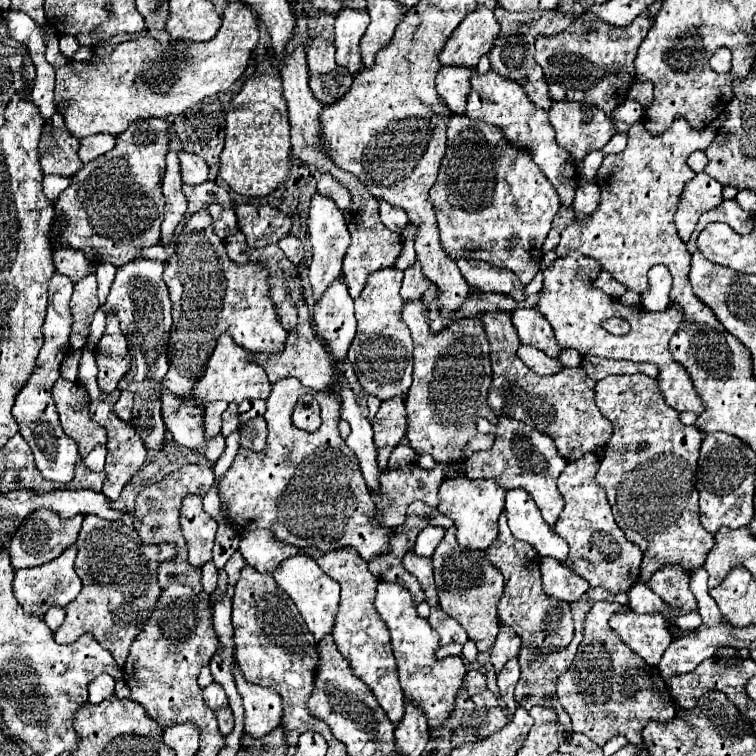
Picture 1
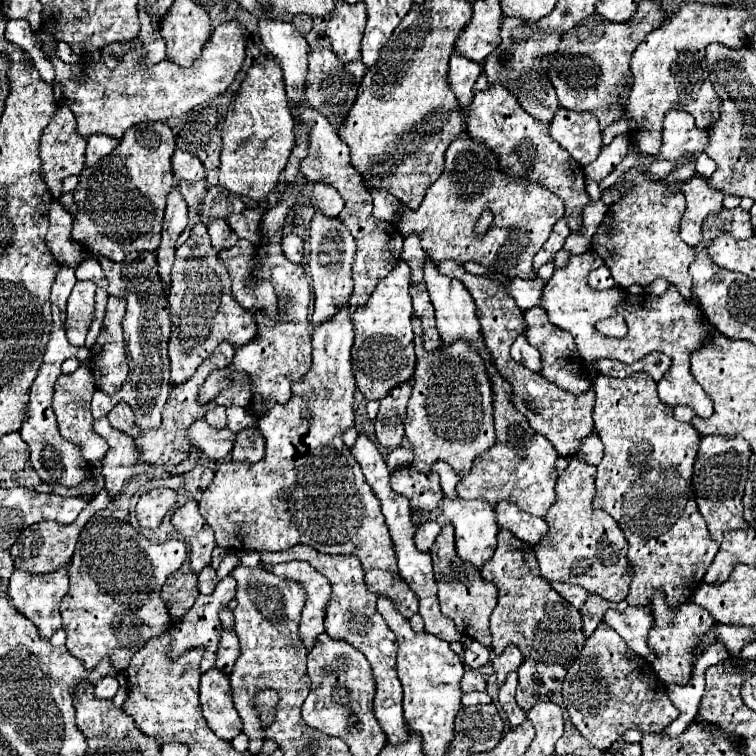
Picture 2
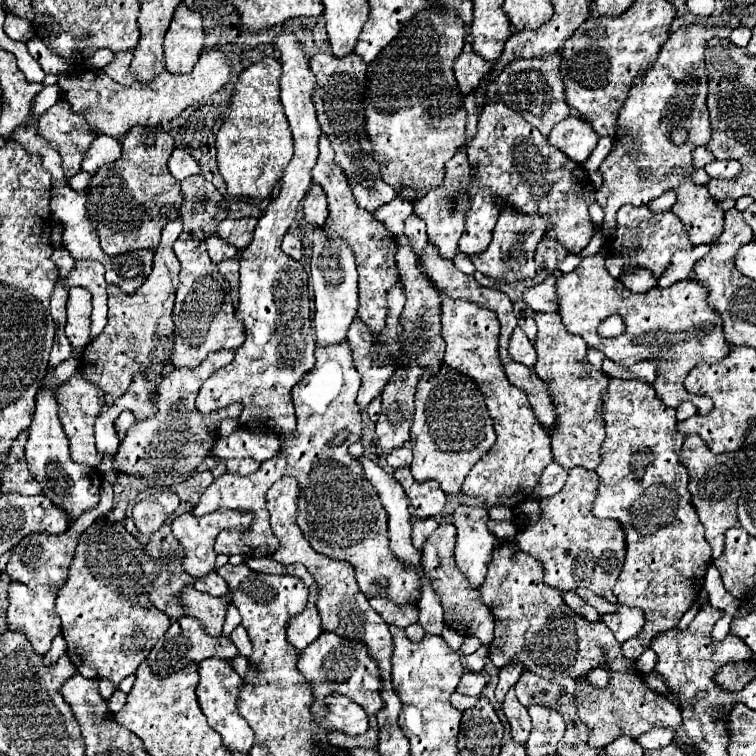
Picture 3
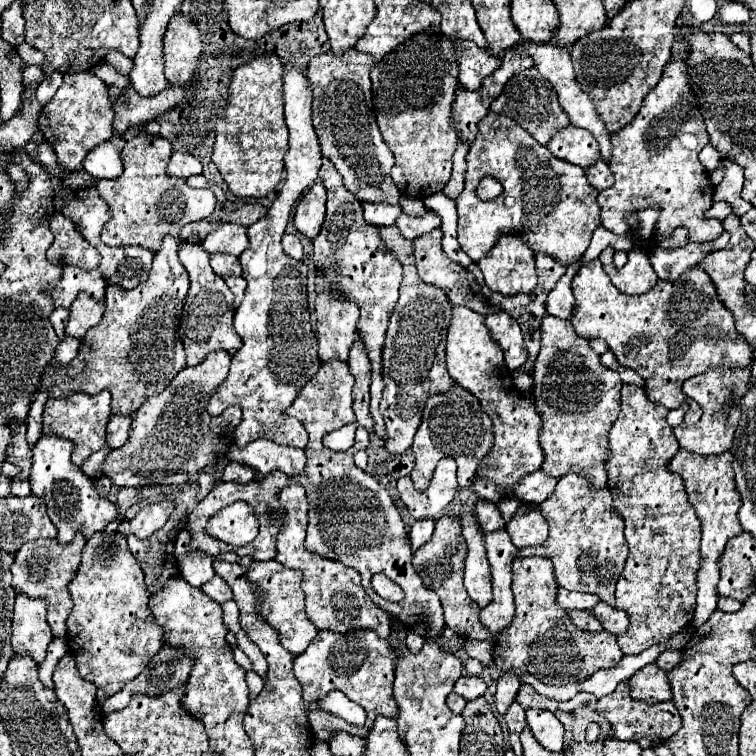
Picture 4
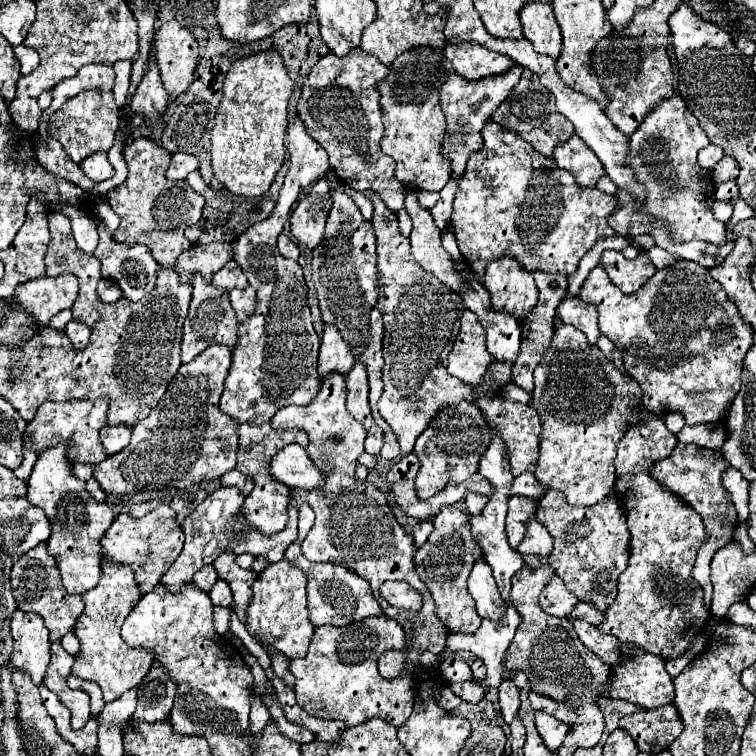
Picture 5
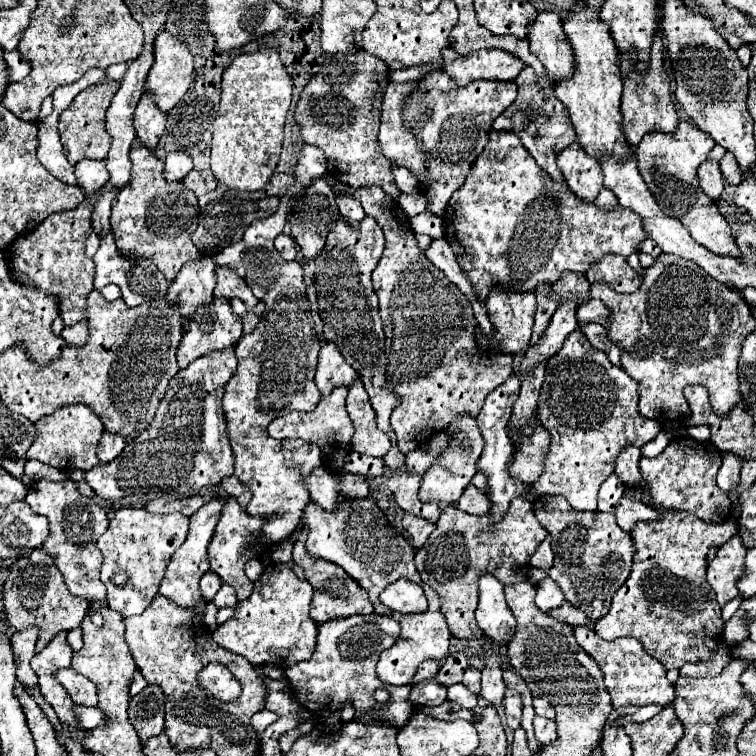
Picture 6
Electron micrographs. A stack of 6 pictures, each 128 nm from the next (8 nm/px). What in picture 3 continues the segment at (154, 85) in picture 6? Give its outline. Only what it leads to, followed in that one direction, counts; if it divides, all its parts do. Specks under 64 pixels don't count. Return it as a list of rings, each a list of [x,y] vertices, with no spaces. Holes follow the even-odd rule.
[[[180,4],[176,8],[176,14],[170,22],[164,40],[166,70],[172,74],[192,72],[202,48],[204,48],[202,18],[198,12],[192,12],[184,4]]]

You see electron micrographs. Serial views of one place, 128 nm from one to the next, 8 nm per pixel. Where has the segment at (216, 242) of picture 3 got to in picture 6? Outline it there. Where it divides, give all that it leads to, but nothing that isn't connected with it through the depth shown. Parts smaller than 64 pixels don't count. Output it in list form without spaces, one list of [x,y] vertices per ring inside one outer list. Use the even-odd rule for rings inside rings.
[[[220,266],[216,270],[214,296],[224,296],[228,300],[240,298],[248,308],[252,308],[252,306],[258,304],[258,298],[252,294],[252,290],[248,288],[248,284],[232,268],[226,268],[226,266]]]

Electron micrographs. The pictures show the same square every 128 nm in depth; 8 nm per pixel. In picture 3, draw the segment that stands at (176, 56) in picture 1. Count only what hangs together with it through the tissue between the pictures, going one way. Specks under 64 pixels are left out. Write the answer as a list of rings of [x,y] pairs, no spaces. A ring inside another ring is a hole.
[[[204,50],[200,60],[196,62],[194,70],[190,74],[170,74],[162,72],[154,82],[140,84],[134,82],[132,86],[116,84],[112,78],[108,78],[102,70],[90,70],[82,76],[72,76],[70,72],[58,74],[62,88],[62,98],[70,102],[74,112],[80,112],[88,118],[88,124],[98,132],[106,136],[120,138],[124,136],[132,126],[158,126],[160,122],[172,120],[180,116],[182,110],[186,110],[194,102],[202,102],[210,98],[214,92],[218,92],[230,78],[230,64],[226,54],[220,50]]]

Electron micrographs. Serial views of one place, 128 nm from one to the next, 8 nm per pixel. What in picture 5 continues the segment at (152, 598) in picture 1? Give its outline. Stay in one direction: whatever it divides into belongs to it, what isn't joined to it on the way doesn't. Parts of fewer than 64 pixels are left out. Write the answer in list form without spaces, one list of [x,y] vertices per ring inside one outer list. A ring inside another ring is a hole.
[[[112,562],[102,566],[100,584],[82,596],[86,608],[74,626],[74,634],[80,640],[80,652],[76,654],[72,674],[82,680],[96,682],[104,692],[104,702],[112,702],[120,698],[124,692],[128,692],[130,688],[134,688],[136,684],[140,684],[140,680],[150,672],[154,662],[150,650],[142,652],[130,648],[120,636],[120,626],[124,624],[138,596],[140,594],[132,578],[132,568],[124,564],[112,564]]]

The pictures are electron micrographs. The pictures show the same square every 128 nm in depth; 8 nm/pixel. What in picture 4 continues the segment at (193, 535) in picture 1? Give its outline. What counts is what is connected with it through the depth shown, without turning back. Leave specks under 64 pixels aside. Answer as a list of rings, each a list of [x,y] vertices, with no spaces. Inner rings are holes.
[[[236,502],[210,518],[206,532],[228,544],[250,544],[258,534],[258,520],[244,502]],[[182,530],[176,538],[176,558],[182,570],[182,578],[200,588],[202,584],[206,584],[210,578],[214,578],[214,568],[212,568],[212,558],[202,554],[202,552],[188,552],[188,544],[190,544],[190,534],[188,530]]]

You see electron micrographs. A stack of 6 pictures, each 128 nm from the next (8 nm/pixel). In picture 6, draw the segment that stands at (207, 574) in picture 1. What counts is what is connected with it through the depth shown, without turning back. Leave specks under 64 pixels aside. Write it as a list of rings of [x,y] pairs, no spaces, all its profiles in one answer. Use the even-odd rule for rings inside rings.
[[[224,584],[224,586],[220,588],[220,592],[214,596],[214,604],[216,604],[218,608],[224,608],[224,606],[228,606],[228,608],[236,608],[238,598],[236,598],[234,590],[232,590],[228,584]]]

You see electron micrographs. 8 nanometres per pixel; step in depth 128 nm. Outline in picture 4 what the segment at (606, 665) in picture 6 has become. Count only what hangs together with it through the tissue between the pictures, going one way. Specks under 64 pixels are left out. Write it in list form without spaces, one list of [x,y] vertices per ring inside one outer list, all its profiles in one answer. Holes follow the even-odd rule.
[[[574,610],[568,614],[572,624],[576,624],[576,628],[580,628],[582,632],[602,632],[602,624],[596,620],[596,616],[592,616],[586,610]],[[656,662],[646,664],[646,668],[638,670],[630,680],[630,696],[636,700],[642,700],[646,704],[666,702],[672,700],[668,674],[656,666]]]

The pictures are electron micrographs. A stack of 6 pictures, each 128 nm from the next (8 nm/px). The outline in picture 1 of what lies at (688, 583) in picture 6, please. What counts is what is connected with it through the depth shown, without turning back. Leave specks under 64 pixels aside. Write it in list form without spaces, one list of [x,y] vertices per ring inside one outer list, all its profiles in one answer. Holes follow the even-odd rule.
[[[608,376],[596,382],[596,404],[612,424],[612,436],[604,446],[600,458],[600,468],[596,472],[596,482],[606,490],[608,502],[616,524],[624,530],[626,538],[640,546],[644,558],[640,564],[638,582],[646,584],[650,576],[664,564],[680,564],[692,574],[692,568],[704,564],[708,552],[714,546],[714,534],[702,528],[698,514],[698,490],[694,486],[694,472],[698,462],[698,450],[704,438],[696,426],[686,426],[678,420],[678,412],[670,408],[658,390],[658,382],[644,376]]]

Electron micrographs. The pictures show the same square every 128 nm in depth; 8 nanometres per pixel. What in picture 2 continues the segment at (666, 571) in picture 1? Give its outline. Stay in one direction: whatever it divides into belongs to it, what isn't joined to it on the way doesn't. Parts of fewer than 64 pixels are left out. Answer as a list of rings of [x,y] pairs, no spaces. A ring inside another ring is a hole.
[[[660,592],[652,598],[652,616],[654,626],[648,634],[648,646],[652,652],[656,652],[656,660],[652,662],[652,670],[656,672],[656,678],[664,684],[688,684],[694,670],[692,652],[696,650],[696,644],[700,642],[700,636],[704,636],[704,628],[712,626],[712,616],[702,606],[688,600],[688,604],[678,606],[676,610],[670,610],[664,602],[664,596]]]

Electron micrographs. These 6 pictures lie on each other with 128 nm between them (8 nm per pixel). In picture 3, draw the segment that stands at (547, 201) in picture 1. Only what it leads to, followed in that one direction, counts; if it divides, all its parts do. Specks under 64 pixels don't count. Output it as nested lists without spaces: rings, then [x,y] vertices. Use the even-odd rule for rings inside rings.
[[[458,150],[452,160],[446,162],[446,178],[444,178],[444,184],[440,188],[434,188],[432,192],[428,192],[422,200],[414,202],[414,214],[420,216],[426,226],[428,226],[428,238],[432,244],[438,246],[440,254],[444,258],[454,258],[458,254],[458,240],[460,240],[460,234],[464,230],[464,214],[470,206],[470,200],[466,198],[466,190],[472,182],[472,170],[468,166],[468,158],[466,158],[466,152],[464,150]],[[504,206],[502,214],[498,218],[498,224],[494,228],[494,238],[492,238],[488,250],[482,254],[470,256],[470,260],[476,266],[476,270],[480,270],[488,278],[504,280],[504,282],[528,280],[528,278],[536,276],[534,252],[536,252],[538,242],[544,238],[546,228],[548,228],[548,224],[546,224],[544,216],[528,216],[510,206]]]

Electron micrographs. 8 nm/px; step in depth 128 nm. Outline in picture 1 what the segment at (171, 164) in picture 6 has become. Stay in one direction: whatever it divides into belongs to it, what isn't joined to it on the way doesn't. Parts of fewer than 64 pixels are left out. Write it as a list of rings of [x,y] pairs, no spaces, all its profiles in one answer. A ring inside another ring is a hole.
[[[180,152],[180,172],[184,184],[202,184],[208,180],[208,164],[190,152]]]

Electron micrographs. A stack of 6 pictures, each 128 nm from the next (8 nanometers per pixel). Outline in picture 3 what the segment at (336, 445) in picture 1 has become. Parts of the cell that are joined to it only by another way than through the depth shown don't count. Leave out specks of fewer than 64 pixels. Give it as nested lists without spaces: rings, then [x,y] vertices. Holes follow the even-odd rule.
[[[348,342],[342,344],[334,344],[334,346],[326,346],[326,348],[316,348],[316,364],[314,368],[292,388],[292,402],[296,408],[296,418],[298,418],[298,428],[296,428],[296,436],[294,438],[282,438],[284,444],[284,452],[280,452],[278,456],[274,456],[272,460],[266,460],[258,472],[250,474],[250,476],[238,476],[232,472],[222,474],[220,478],[216,478],[208,490],[200,496],[200,502],[196,504],[196,508],[192,510],[194,516],[204,516],[210,512],[216,512],[220,508],[236,508],[236,510],[246,510],[246,512],[254,512],[254,524],[248,532],[220,532],[214,544],[214,550],[218,554],[244,554],[248,558],[262,558],[262,556],[272,556],[278,550],[278,540],[270,530],[270,520],[268,520],[268,510],[266,510],[266,492],[268,488],[280,480],[282,476],[296,476],[300,482],[300,500],[298,500],[298,524],[304,532],[304,536],[308,538],[310,546],[324,556],[330,556],[334,560],[344,560],[350,562],[356,570],[356,578],[358,578],[358,586],[364,592],[364,596],[372,598],[372,596],[386,596],[396,604],[414,604],[420,598],[420,576],[414,568],[408,568],[406,564],[400,564],[400,560],[392,554],[390,550],[390,538],[388,538],[388,514],[384,512],[384,506],[378,498],[376,488],[364,478],[362,472],[362,464],[358,460],[354,460],[348,454],[348,446],[358,442],[362,436],[362,418],[360,418],[360,410],[356,404],[356,394],[360,388],[360,374],[356,372],[354,364],[352,364],[352,356],[350,356],[350,346]],[[342,428],[348,428],[352,434],[350,438],[342,444],[342,446],[328,446],[328,440],[334,438],[334,434]],[[376,578],[386,578],[388,580],[388,588],[380,590],[380,586],[374,584]]]

